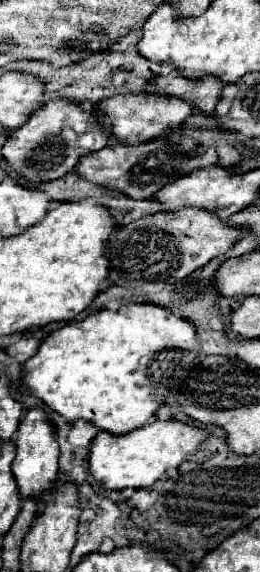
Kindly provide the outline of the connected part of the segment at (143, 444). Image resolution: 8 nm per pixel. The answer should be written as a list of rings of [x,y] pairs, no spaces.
[[[177,420],[151,422],[127,434],[115,436],[105,430],[97,432],[89,450],[89,474],[95,478],[97,486],[105,490],[123,490],[123,488],[149,488],[159,480],[167,468],[177,468],[187,456],[195,454],[199,444],[207,438],[205,430],[199,430],[191,424]]]

